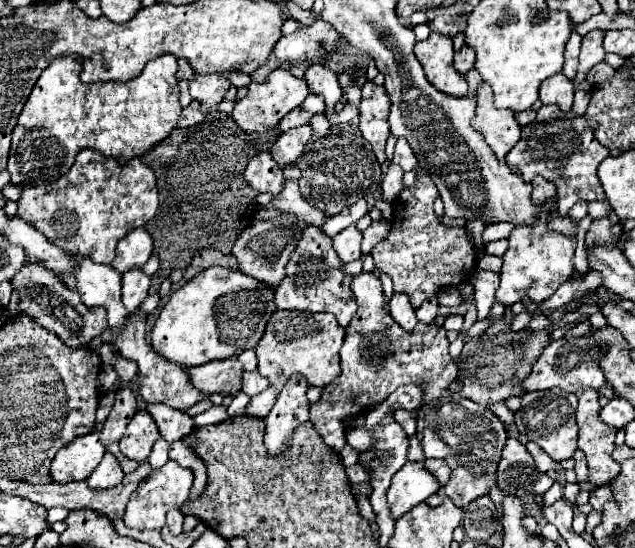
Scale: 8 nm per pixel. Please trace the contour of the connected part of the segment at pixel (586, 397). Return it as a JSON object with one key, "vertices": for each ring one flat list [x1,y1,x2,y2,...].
{"vertices":[[582,388,576,392,579,399,577,407,577,425,579,425,579,449,587,457,587,467,589,467,589,477,587,481,593,485,609,485,617,473,619,473,619,463,611,459,611,451,615,449,615,435,617,431,611,425,605,425,599,417,601,405,599,405,599,393,597,389]]}

